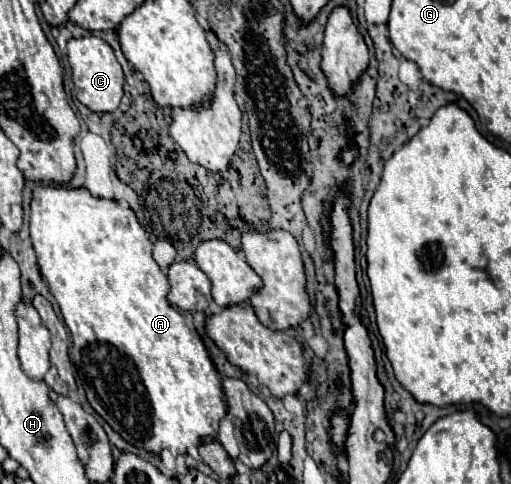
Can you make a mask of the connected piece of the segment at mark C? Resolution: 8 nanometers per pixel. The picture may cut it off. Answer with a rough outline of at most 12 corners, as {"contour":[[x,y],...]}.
{"contour":[[97,35],[67,43],[77,99],[115,111],[125,77]]}

